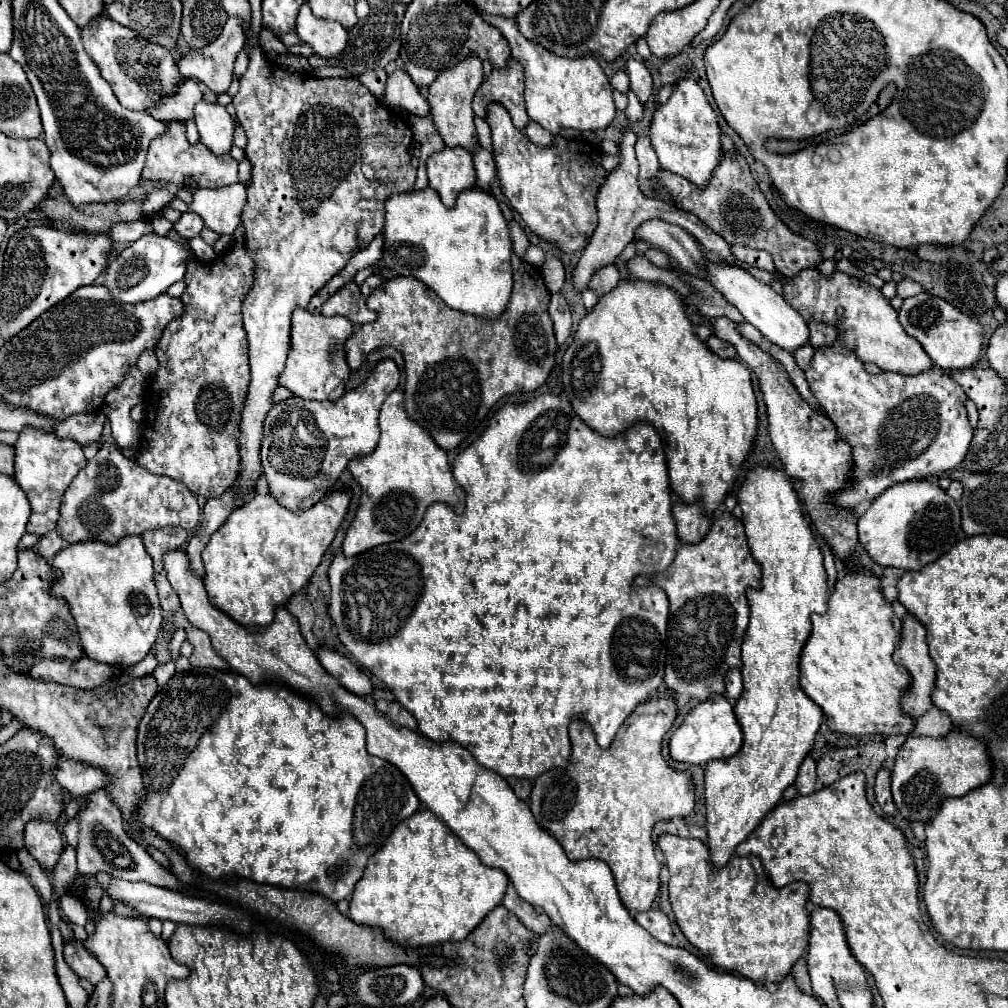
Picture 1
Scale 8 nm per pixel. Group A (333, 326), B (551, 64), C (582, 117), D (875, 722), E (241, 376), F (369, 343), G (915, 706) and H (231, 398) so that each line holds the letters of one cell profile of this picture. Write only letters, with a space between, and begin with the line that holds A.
A
B C
D
E H
F
G

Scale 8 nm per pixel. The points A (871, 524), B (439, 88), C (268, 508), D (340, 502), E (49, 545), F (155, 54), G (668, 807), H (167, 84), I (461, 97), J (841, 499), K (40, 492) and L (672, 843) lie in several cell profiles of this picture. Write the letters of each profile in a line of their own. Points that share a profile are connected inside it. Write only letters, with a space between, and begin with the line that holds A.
A
B I
C D
E
F H
G
J
K
L

